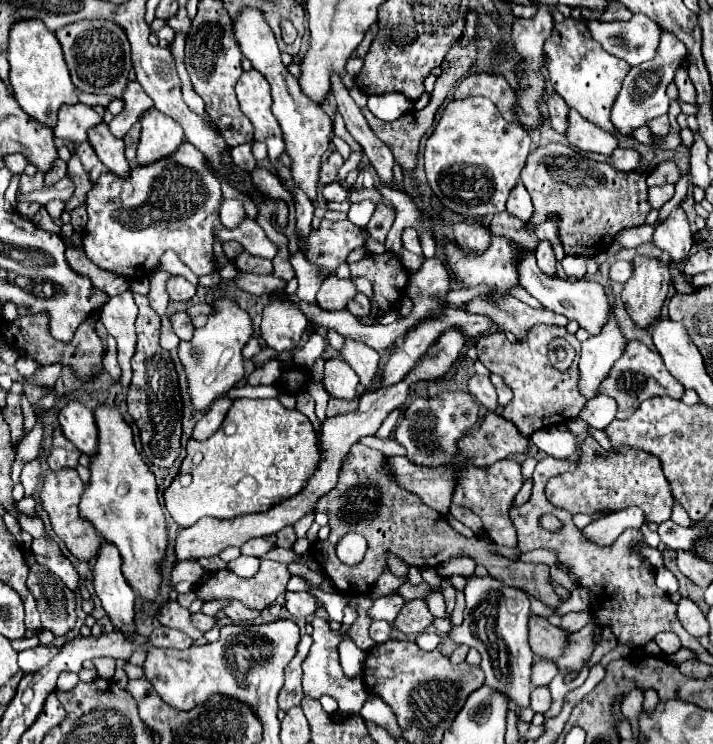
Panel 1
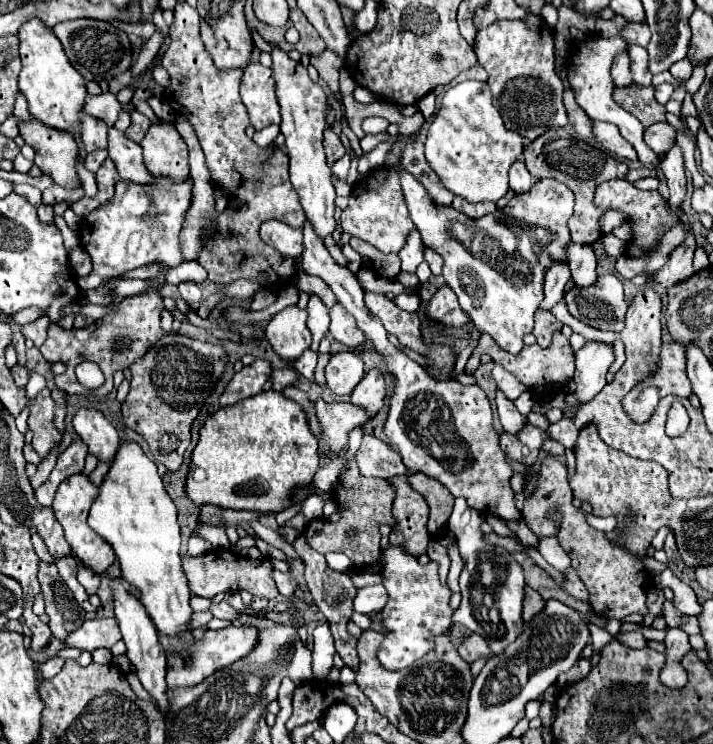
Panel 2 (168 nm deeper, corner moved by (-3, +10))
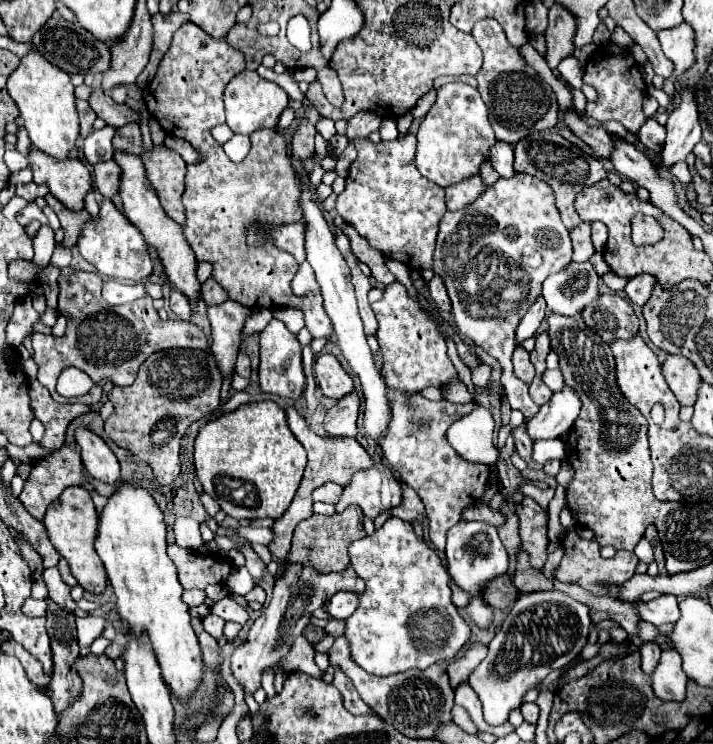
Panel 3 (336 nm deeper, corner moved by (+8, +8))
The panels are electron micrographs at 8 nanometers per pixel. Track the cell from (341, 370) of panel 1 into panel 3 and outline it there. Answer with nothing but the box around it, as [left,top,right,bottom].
[314,354,354,400]

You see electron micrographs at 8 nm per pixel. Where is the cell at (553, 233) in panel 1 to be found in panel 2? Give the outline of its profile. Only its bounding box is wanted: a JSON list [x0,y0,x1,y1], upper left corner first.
[565,242,597,286]

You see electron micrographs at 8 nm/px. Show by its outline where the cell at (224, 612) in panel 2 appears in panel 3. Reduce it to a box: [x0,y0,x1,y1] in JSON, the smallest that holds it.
[212,596,250,626]

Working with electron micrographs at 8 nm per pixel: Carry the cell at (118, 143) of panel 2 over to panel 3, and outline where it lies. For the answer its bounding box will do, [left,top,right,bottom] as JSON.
[114,154,202,310]

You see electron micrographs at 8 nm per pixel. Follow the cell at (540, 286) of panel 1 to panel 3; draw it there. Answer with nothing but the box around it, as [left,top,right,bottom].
[582,294,638,342]

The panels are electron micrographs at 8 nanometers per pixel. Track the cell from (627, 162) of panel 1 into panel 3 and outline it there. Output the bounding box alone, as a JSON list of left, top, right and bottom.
[638,118,666,152]

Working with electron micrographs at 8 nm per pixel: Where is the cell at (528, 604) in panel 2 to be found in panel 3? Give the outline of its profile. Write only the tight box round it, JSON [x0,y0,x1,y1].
[482,574,518,610]

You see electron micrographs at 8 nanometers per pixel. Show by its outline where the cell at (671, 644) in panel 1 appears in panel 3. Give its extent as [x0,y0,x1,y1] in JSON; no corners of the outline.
[652,648,688,702]

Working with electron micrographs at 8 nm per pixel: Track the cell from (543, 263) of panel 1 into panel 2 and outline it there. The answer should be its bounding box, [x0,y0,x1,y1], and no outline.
[541,262,571,310]

